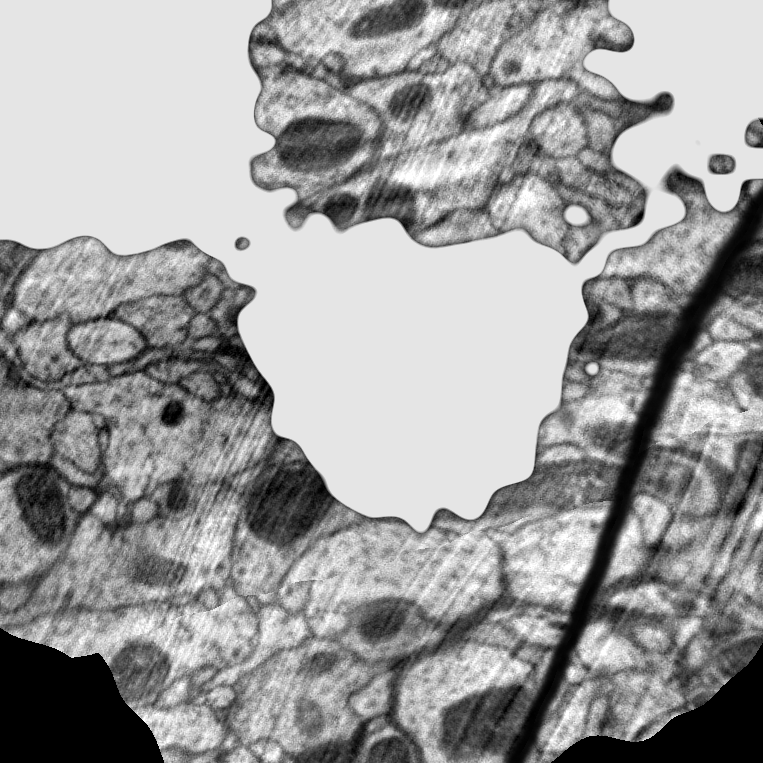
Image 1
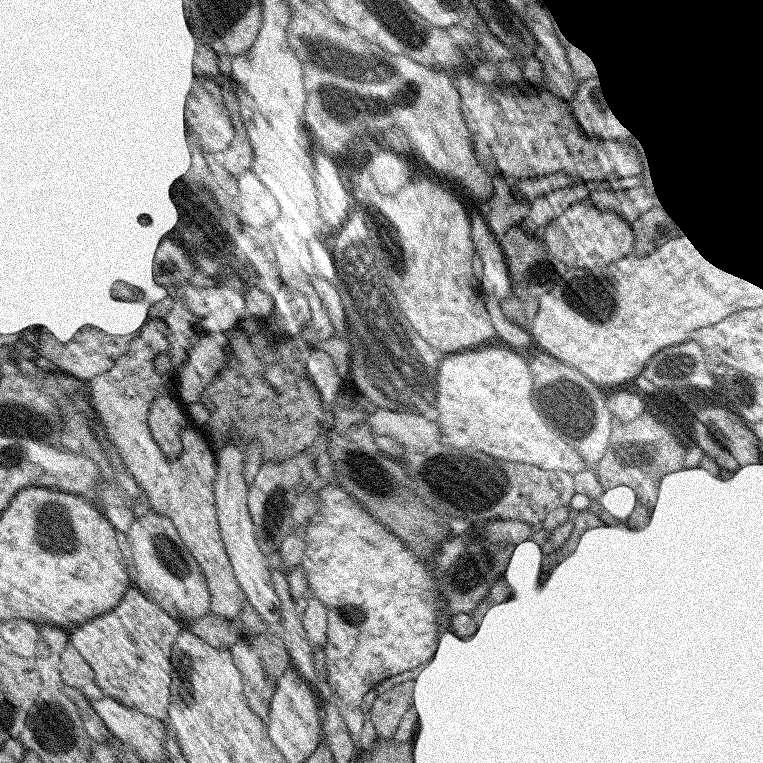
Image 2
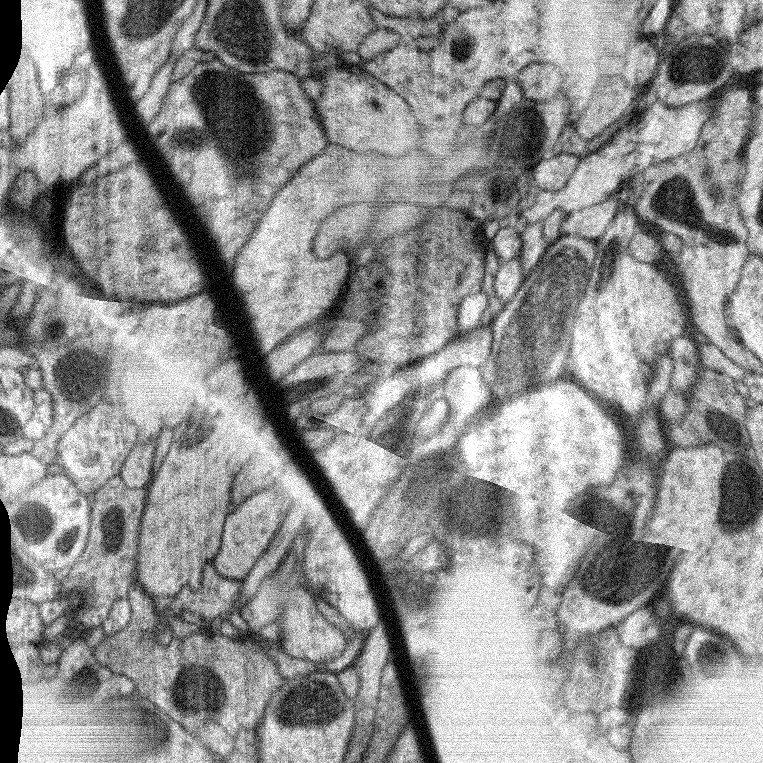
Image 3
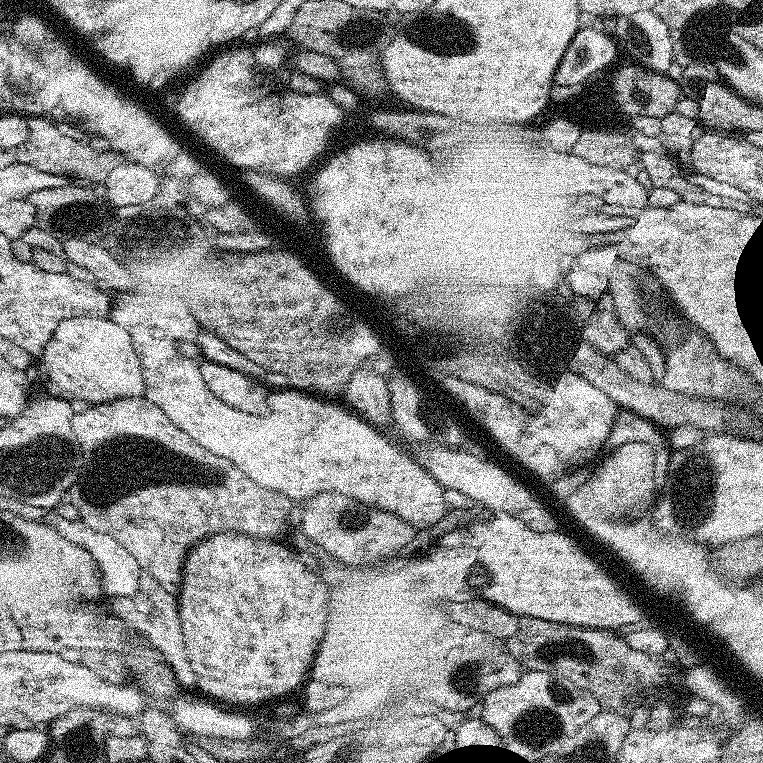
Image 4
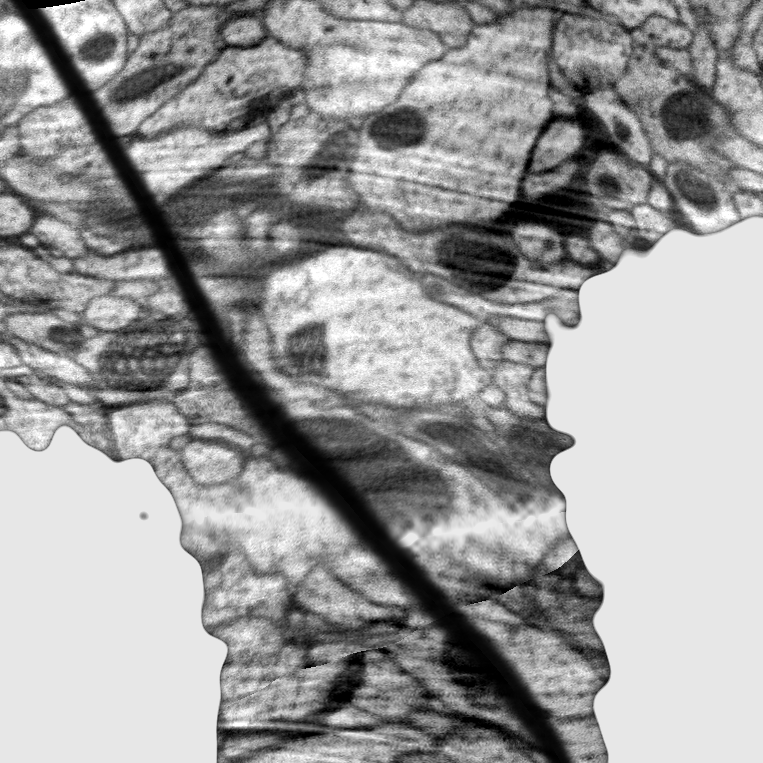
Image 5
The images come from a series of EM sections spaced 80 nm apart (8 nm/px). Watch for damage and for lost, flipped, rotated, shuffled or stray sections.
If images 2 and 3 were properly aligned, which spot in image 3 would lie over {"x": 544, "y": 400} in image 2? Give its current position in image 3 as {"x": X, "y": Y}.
{"x": 589, "y": 509}

